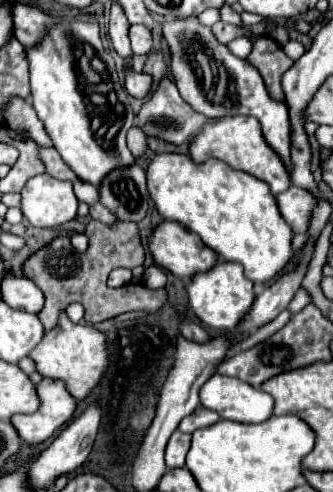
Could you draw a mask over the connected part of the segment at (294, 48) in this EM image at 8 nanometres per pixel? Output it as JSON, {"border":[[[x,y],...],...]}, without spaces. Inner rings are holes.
{"border":[[[288,40],[282,48],[284,48],[284,52],[286,52],[292,60],[298,60],[298,58],[302,56],[302,52],[304,52],[304,46],[302,46],[298,40]]]}

